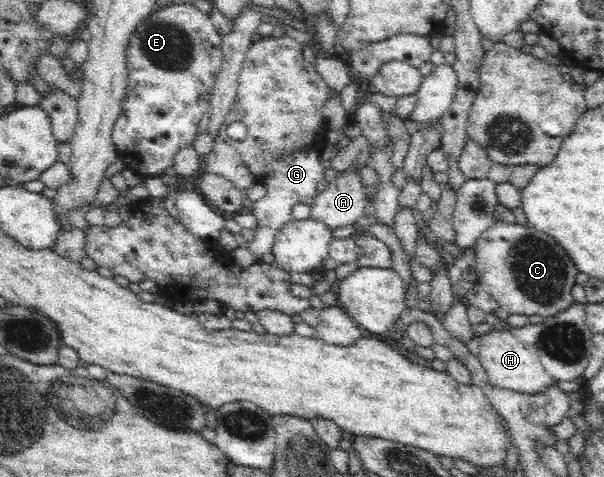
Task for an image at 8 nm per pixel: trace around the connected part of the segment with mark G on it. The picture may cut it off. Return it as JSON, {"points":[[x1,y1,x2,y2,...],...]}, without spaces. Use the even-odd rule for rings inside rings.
{"points":[[288,34,277,39,262,38,248,46,248,52,242,60,238,74,236,96,222,124,223,128,218,132,218,141,234,147,248,166,249,172,256,177,256,183,266,188,266,196,251,204,254,208,252,215,258,221,258,230,249,248,258,257,258,261,263,254,272,251,279,227,293,220,292,208,297,204,309,203,310,198,317,194,317,184,324,179,325,170,320,166,320,152,323,151,322,146,326,146,324,144,326,126,322,122,322,106,330,96,328,92,330,92,329,86,315,67,304,60,302,45],[232,122,242,122,246,125,247,135,243,140,234,140,226,133,225,127]]}

